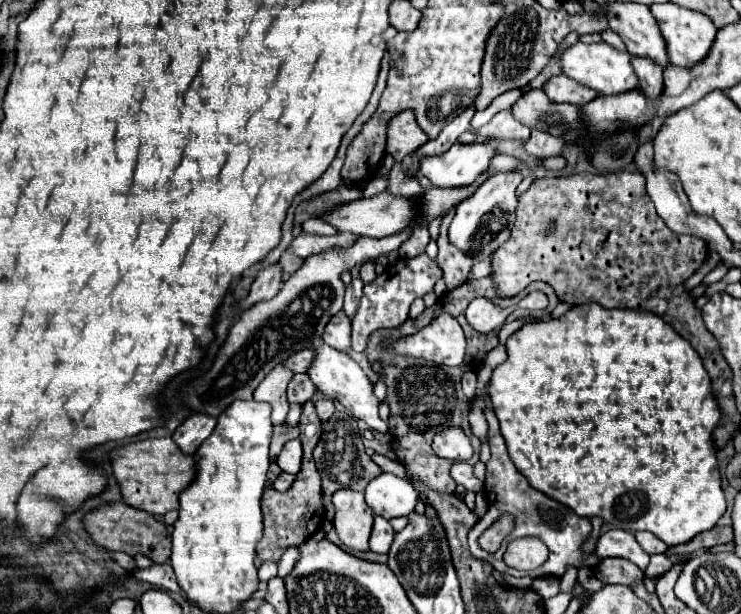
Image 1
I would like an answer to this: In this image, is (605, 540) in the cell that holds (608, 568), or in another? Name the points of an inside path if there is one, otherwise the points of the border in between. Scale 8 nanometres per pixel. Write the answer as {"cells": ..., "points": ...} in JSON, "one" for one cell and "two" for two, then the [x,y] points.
{"cells":"two","points":[[600,560],[609,557],[622,557],[623,559],[629,559],[629,561],[632,561],[644,570]]}

